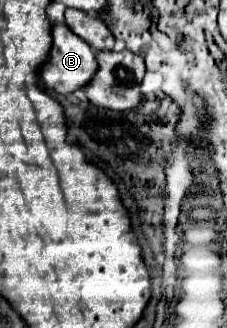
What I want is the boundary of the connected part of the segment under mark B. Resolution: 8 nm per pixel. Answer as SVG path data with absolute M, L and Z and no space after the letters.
M53 24L53 48L47 64L43 64L41 68L41 80L45 88L57 94L73 94L75 90L81 90L91 82L95 70L97 70L97 60L91 46L79 36L75 36L65 24Z

